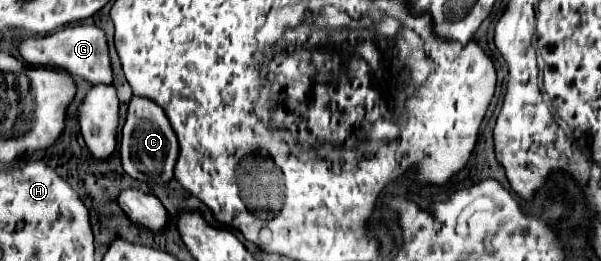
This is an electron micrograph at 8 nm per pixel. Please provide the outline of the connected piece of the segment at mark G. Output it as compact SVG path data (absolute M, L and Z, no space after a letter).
M80 23L64 27L62 31L54 31L44 37L30 37L18 43L18 53L30 65L54 65L68 71L74 77L82 77L96 83L112 83L112 67L108 57L108 45L104 31L95 25Z

